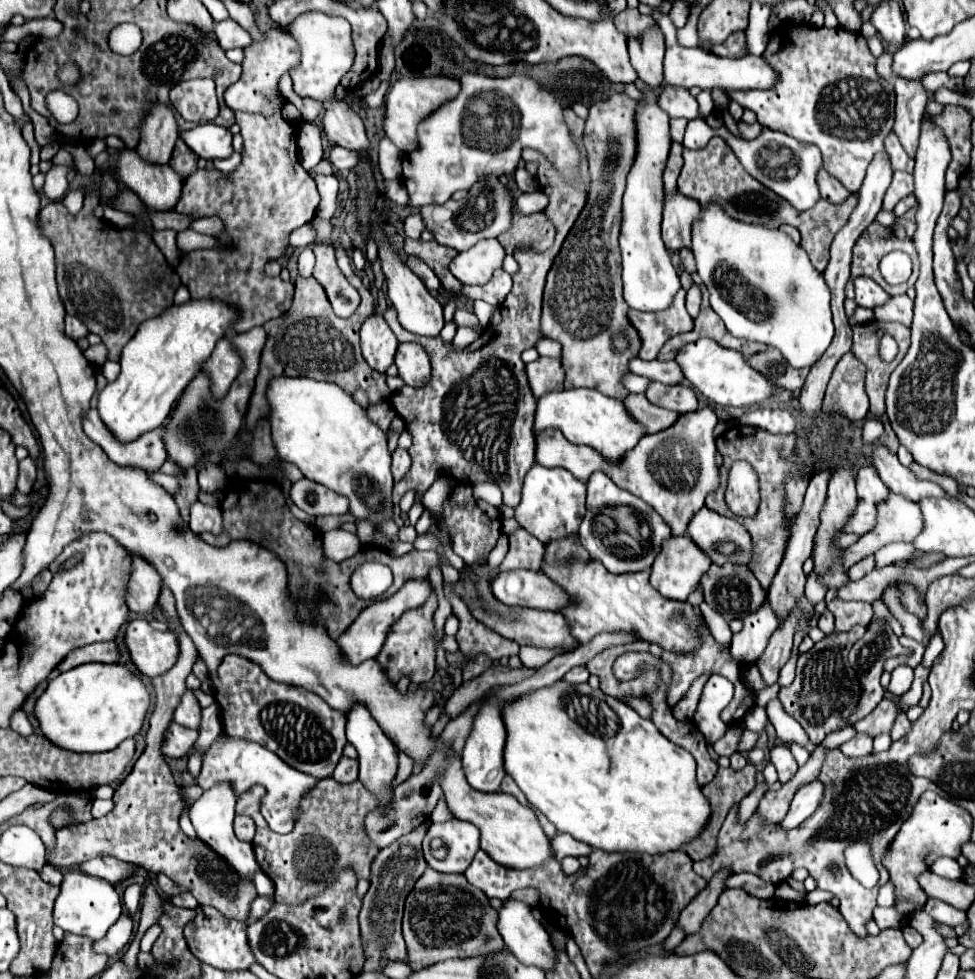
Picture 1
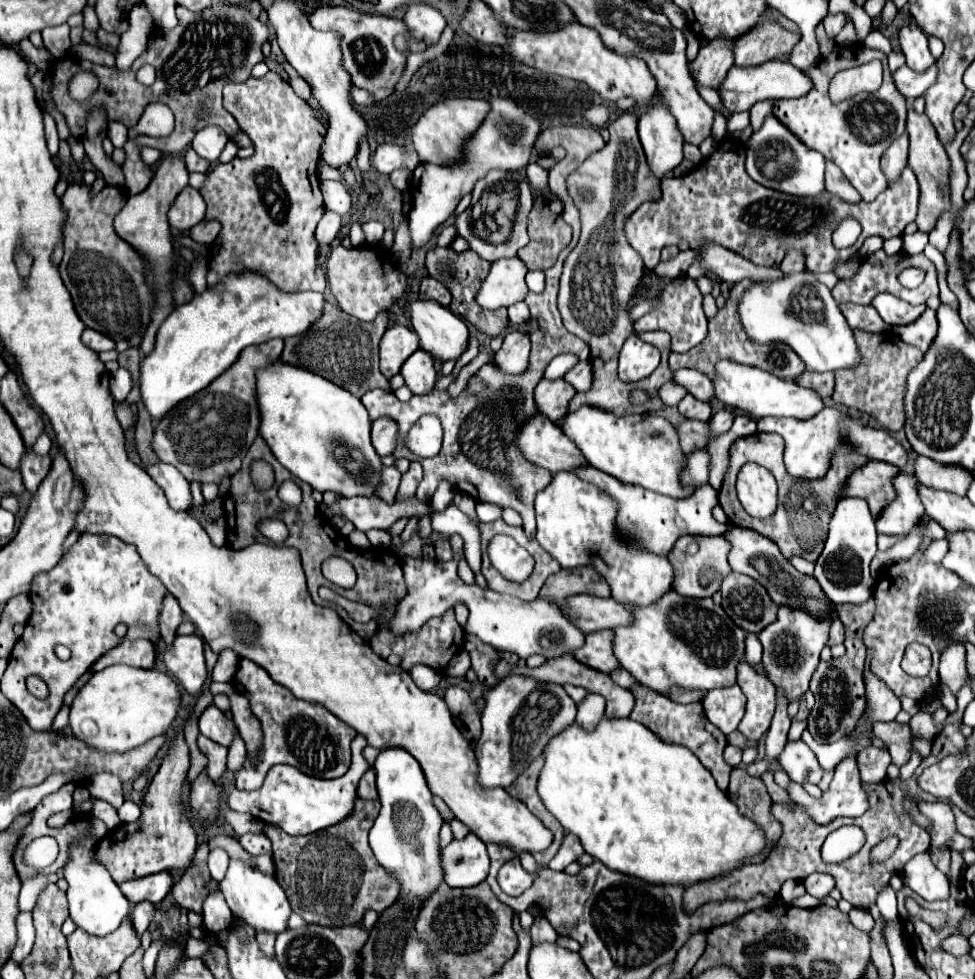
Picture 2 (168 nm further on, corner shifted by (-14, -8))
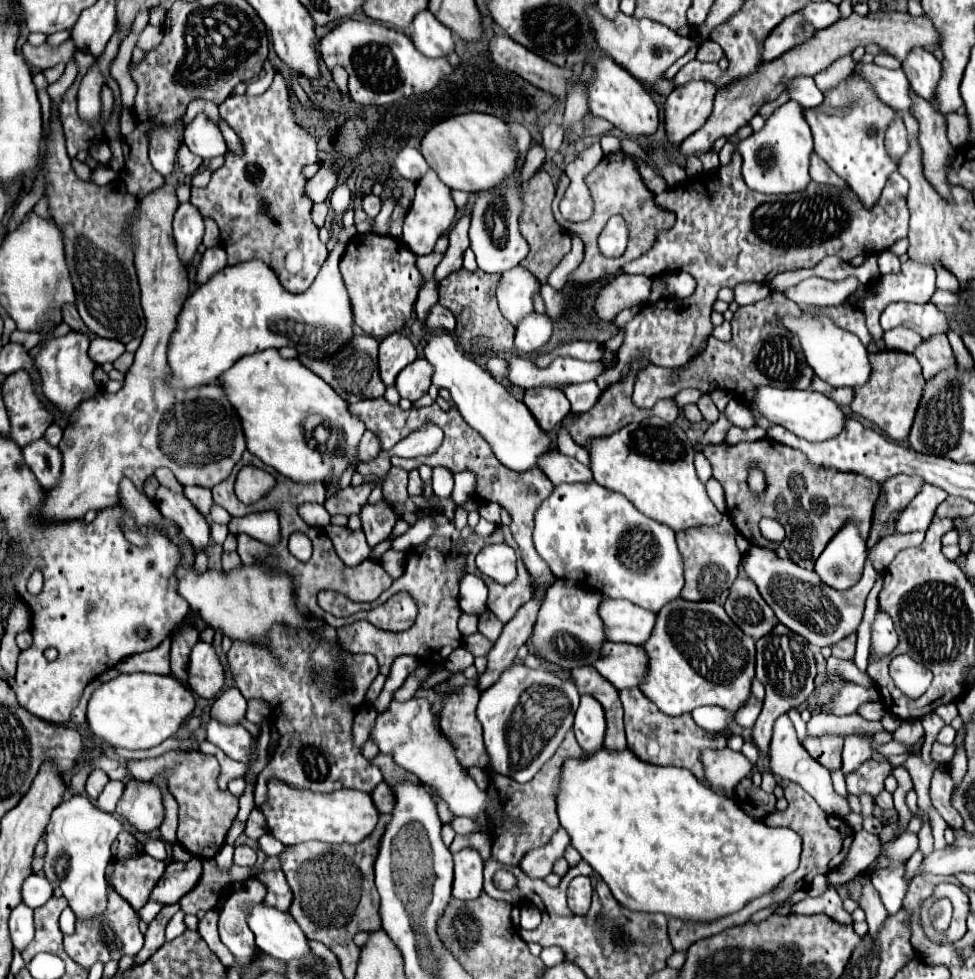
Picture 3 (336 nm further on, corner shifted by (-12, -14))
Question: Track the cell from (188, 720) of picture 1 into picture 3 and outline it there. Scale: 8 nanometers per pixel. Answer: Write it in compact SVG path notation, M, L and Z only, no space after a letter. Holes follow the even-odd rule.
M212 719L206 729L206 739L216 747L220 747L234 761L242 761L242 763L250 761L254 737L242 725L226 727L224 723Z

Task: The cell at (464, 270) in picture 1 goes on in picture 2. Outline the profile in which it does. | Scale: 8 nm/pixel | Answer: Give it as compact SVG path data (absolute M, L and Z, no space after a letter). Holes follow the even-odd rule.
M518 257L494 261L478 289L476 301L484 309L510 307L522 301L528 293L528 287L524 283L526 271L526 265Z

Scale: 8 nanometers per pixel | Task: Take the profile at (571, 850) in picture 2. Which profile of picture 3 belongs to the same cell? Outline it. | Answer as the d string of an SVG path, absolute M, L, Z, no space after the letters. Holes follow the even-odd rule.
M560 827L546 845L540 845L538 849L530 849L526 853L526 857L520 859L518 867L530 879L542 879L550 873L550 867L554 865L554 859L560 859L564 855L564 849L566 849L568 843L570 843L568 833Z

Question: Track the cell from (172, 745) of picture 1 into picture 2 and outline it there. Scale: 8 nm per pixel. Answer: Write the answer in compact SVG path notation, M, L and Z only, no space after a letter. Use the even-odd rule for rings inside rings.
M198 735L198 749L200 749L200 751L206 755L206 759L208 759L208 765L206 765L204 773L206 773L212 781L220 779L222 773L224 773L224 769L226 769L226 753L228 753L228 749L222 747L222 745L218 745L218 743L214 743L214 741L210 741L210 739L204 737L204 735Z

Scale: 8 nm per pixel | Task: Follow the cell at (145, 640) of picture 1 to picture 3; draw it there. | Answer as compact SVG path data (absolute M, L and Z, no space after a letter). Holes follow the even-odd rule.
M198 641L194 645L194 651L190 655L190 665L188 665L190 681L188 685L192 691L204 699L216 697L224 689L226 681L226 671L222 659L216 655L214 647L210 643Z

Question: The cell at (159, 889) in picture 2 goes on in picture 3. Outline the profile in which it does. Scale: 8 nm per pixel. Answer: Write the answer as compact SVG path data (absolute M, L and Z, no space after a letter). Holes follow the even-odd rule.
M190 859L186 863L176 863L172 861L158 885L154 887L150 899L160 901L162 905L168 903L178 903L188 891L192 891L202 875L202 861L200 859Z

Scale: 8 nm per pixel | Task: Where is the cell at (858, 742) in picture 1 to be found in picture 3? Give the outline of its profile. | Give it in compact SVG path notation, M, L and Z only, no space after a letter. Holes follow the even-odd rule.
M868 759L856 771L846 775L846 787L852 795L870 795L876 797L884 791L884 779L892 773L892 765L888 761Z

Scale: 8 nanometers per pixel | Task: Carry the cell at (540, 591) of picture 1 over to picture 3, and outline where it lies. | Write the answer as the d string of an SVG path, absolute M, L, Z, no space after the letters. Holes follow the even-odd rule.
M608 599L600 603L600 613L606 623L608 641L644 645L656 625L656 613L642 609L624 599Z

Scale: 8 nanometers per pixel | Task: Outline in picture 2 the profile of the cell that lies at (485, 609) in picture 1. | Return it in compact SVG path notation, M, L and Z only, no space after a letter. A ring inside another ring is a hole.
M594 631L586 633L586 641L582 647L570 651L572 657L592 669L610 673L614 671L620 663L612 657L612 633L610 631Z

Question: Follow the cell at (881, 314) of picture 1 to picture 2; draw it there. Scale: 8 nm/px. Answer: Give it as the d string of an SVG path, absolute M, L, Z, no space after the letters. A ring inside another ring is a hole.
M926 309L910 325L898 325L898 327L892 327L892 329L894 329L894 333L900 335L900 339L904 343L916 345L918 349L922 349L926 353L928 345L932 343L932 337L936 337L936 311Z

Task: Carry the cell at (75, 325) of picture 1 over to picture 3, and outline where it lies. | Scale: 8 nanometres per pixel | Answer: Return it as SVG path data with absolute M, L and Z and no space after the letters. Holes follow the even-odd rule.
M96 337L92 343L90 343L90 359L96 361L98 365L102 363L114 363L122 353L126 351L124 343L118 343L118 341L112 341L112 339L102 339L102 337Z

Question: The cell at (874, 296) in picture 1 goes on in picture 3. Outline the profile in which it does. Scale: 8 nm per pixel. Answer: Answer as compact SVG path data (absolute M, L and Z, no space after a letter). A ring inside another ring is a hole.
M890 303L880 315L880 325L884 331L904 325L918 331L924 339L950 331L946 315L928 303Z

